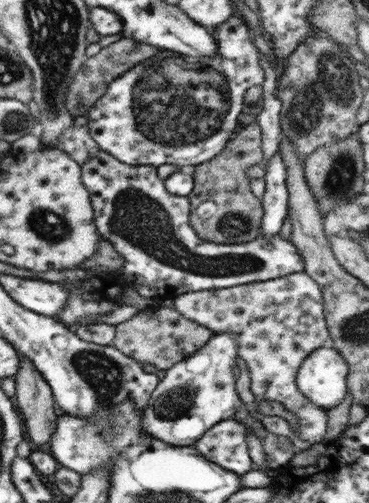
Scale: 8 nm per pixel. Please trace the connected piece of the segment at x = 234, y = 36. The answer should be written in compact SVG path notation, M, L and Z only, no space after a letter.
M232 17L222 25L211 31L211 35L215 39L215 42L220 48L220 55L215 58L189 58L182 54L169 55L169 50L162 50L161 55L154 56L145 62L137 63L135 67L132 67L130 71L118 76L99 99L93 104L93 107L88 111L88 131L94 141L98 144L98 147L103 152L109 153L114 159L117 159L121 163L133 166L153 166L159 167L160 165L177 165L183 170L187 170L203 162L209 162L213 157L216 157L223 151L230 141L231 135L237 127L237 119L241 115L241 109L243 109L243 95L246 91L253 86L262 86L264 84L265 73L261 68L260 61L258 59L258 49L253 43L252 32L248 25L243 23L241 19Z

